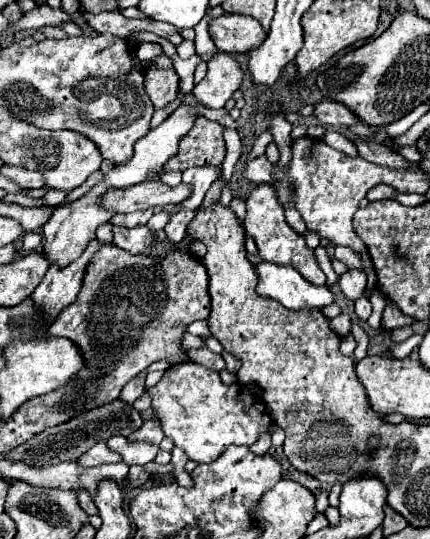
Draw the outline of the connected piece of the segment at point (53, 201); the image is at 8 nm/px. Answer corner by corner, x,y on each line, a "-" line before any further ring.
47,188
44,199
48,206
55,207
55,205
59,205
65,201
67,195
68,192

